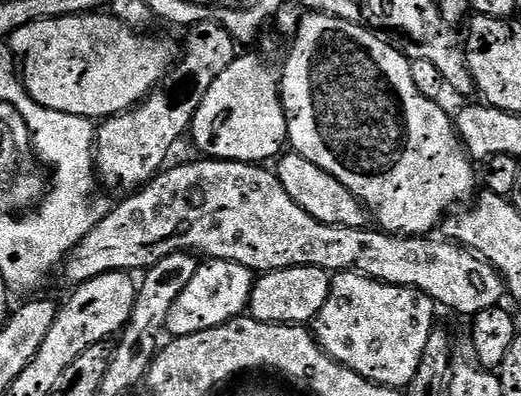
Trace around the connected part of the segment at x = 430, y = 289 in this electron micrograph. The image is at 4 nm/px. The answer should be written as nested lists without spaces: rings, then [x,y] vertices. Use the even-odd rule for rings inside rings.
[[[203,157],[198,161],[200,163],[183,163],[180,167],[168,166],[134,193],[123,197],[115,208],[110,208],[103,220],[89,233],[85,233],[83,240],[63,260],[61,272],[64,281],[71,283],[72,288],[81,287],[93,281],[93,277],[101,277],[105,273],[139,273],[157,265],[157,261],[161,261],[161,257],[169,257],[169,253],[190,251],[199,257],[245,265],[252,273],[280,271],[290,267],[319,267],[328,273],[357,271],[365,277],[394,287],[417,289],[428,295],[440,308],[448,307],[468,317],[477,316],[485,309],[498,307],[504,302],[505,284],[499,270],[469,247],[443,237],[391,235],[382,229],[371,231],[370,226],[325,225],[309,217],[309,213],[305,213],[305,209],[301,209],[301,205],[297,205],[289,193],[285,193],[285,185],[281,185],[274,170],[266,171],[266,166],[257,163],[234,163],[228,159]]]

